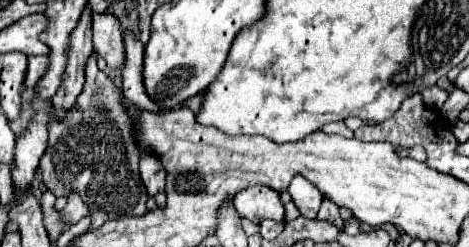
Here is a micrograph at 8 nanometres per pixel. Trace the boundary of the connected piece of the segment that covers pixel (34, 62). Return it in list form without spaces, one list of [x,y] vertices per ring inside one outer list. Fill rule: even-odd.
[[[29,56],[25,86],[35,86],[49,68],[49,56]]]

